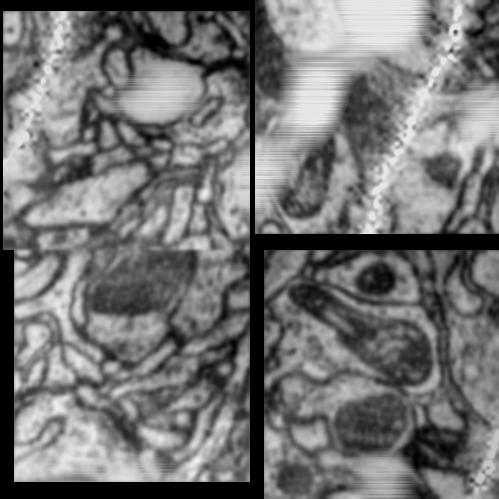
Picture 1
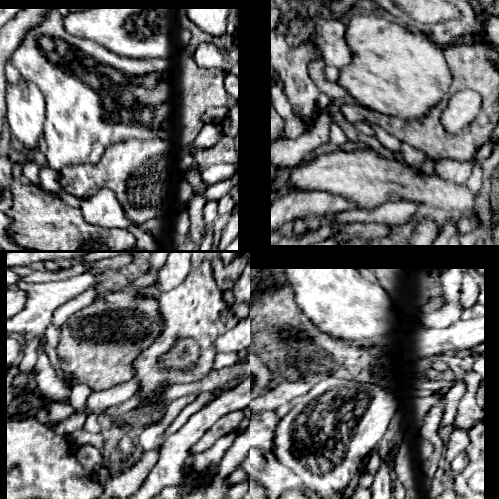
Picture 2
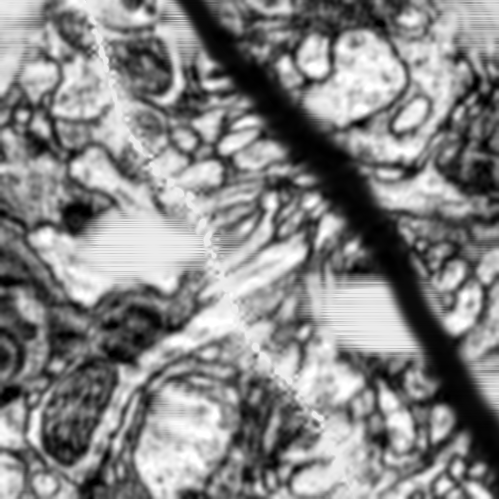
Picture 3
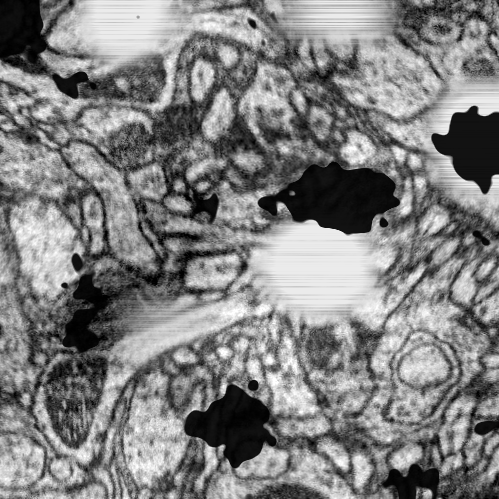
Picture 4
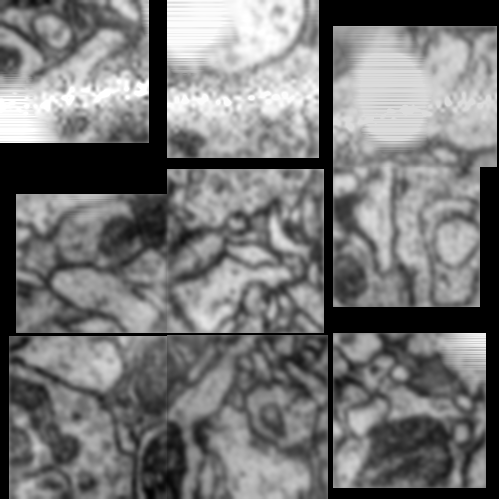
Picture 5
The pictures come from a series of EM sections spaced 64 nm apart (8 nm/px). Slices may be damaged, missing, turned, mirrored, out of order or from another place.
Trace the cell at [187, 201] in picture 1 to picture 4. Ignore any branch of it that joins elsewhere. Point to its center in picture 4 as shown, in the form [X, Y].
[371, 310]

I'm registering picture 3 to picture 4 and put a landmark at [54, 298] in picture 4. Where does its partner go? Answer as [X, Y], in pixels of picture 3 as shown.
[88, 298]

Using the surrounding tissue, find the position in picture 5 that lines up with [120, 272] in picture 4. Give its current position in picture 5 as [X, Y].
[162, 342]

